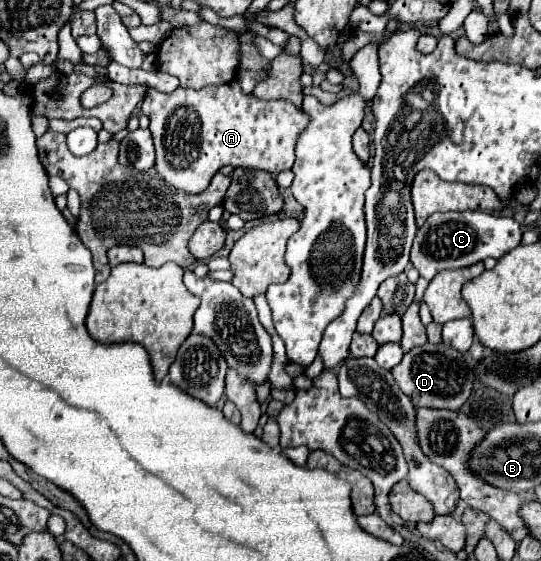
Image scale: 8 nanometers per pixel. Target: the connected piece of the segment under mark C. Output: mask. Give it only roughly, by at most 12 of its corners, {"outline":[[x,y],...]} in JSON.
{"outline":[[485,211],[437,213],[411,263],[425,279],[521,243],[521,225]]}

